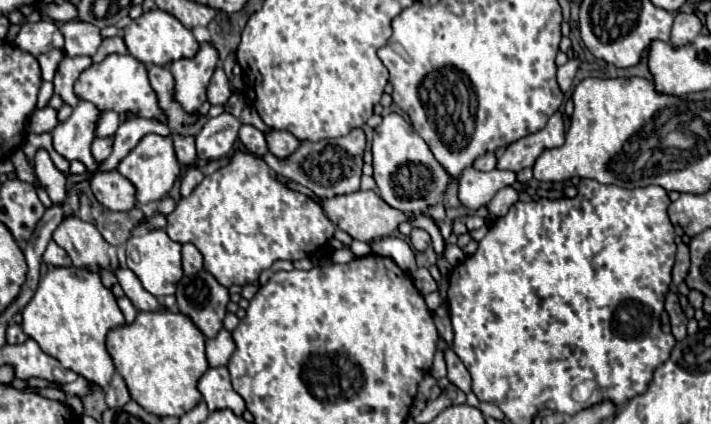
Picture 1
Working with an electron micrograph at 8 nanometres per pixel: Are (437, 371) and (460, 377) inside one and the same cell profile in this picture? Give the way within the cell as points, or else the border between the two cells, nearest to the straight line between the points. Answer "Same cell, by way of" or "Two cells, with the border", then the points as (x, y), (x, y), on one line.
Two cells, with the border (440, 348), (444, 350), (444, 362), (446, 362), (447, 366), (447, 376)

